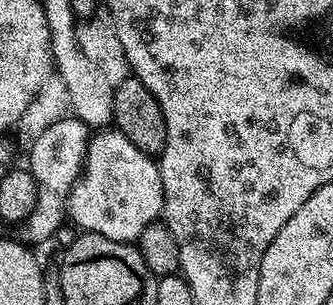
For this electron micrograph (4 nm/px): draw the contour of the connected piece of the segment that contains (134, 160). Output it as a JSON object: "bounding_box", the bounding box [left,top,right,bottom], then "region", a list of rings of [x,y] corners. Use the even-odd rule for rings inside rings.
{"bounding_box":[66,130,163,242],"region":[[[98,130],[91,135],[82,171],[71,188],[66,202],[70,224],[74,223],[82,232],[95,232],[104,238],[134,242],[148,225],[155,223],[161,217],[163,202],[162,179],[158,173],[155,157],[146,156],[117,130]]]}

